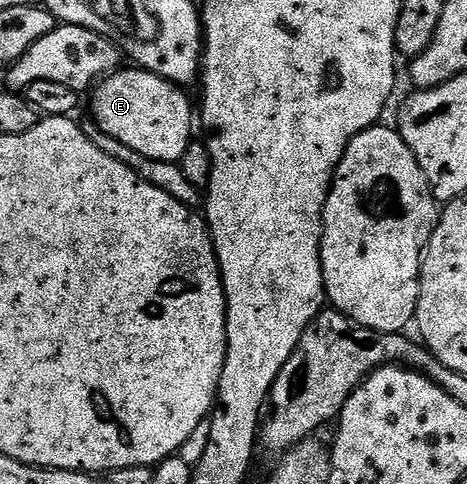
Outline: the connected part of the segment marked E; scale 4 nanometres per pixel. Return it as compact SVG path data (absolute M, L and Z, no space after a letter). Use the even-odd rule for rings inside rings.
M118 68L97 82L92 90L92 93L94 92L92 120L96 121L98 127L107 135L111 135L111 139L119 139L119 143L131 147L131 151L135 151L147 159L180 162L183 151L187 151L195 133L195 109L194 106L193 109L189 106L189 101L185 98L186 90L174 85L171 81L165 81L159 75L148 73L146 69L125 68Z

